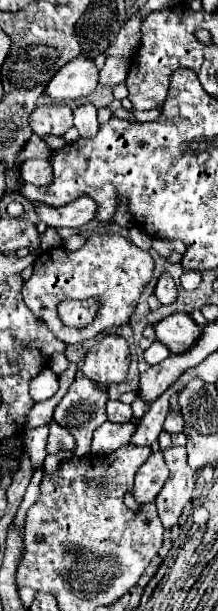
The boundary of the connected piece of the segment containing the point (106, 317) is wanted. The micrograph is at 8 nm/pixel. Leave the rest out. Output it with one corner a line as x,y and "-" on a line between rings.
114,233
90,235
84,247
78,251
56,247
56,249
48,249
40,253
38,257
40,259
36,259
34,263
32,277
22,287
24,301
36,317
44,321
56,319
58,305
66,299
98,297
102,301
102,309
98,311
94,325
86,329
70,329
66,325
48,325
48,329
66,345
84,343
110,327
128,323
144,287
150,283
152,273
154,273
154,259
150,257
150,253
138,249
126,237
114,235

